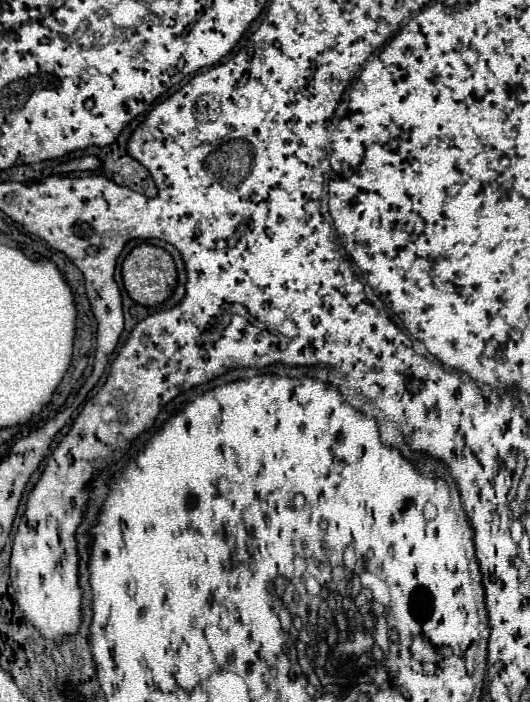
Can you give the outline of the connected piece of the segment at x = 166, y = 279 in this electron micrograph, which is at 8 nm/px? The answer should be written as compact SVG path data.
M141 244L141 246L135 246L127 258L123 260L123 266L121 266L121 276L123 276L123 284L125 284L125 290L127 294L143 304L143 306L157 306L161 302L165 302L175 284L177 284L177 272L175 272L175 264L169 256L167 250L163 250L161 246L153 246L153 244Z

